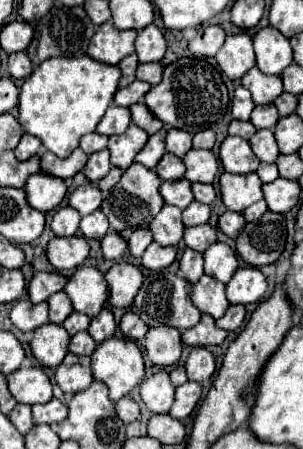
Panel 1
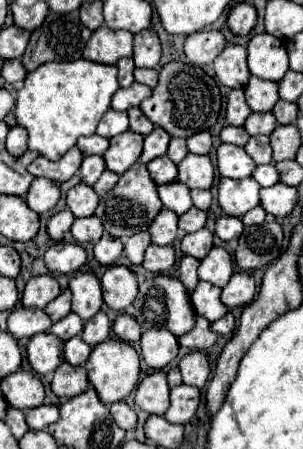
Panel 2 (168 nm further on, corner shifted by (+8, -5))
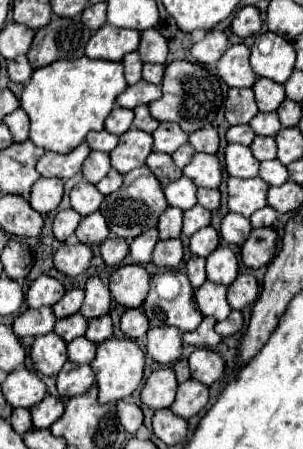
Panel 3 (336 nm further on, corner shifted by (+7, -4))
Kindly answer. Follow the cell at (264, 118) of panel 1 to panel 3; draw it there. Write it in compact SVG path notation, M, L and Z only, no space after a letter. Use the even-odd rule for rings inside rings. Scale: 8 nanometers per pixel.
M257 112L249 126L259 136L275 136L281 130L281 122L275 112Z

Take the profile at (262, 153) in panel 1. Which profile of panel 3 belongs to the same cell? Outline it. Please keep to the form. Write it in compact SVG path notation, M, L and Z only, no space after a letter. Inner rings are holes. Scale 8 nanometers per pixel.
M255 136L253 144L251 144L251 152L253 156L257 156L257 160L273 160L275 158L275 138L271 136Z

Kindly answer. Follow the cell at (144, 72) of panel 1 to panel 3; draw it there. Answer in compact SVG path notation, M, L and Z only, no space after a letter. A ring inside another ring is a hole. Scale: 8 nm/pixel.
M143 64L143 80L151 82L151 84L161 84L163 80L163 72L165 72L165 66L157 66L157 64Z

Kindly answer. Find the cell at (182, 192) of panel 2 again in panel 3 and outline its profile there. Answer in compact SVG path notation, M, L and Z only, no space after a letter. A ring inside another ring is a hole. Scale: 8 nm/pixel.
M185 176L181 180L175 180L175 182L167 184L163 190L165 190L165 198L167 198L169 206L177 206L181 210L189 210L197 202L197 198L195 198L197 186Z

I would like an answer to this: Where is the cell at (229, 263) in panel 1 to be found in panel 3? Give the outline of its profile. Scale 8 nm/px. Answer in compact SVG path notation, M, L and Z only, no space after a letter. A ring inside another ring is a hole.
M219 246L215 252L207 256L207 280L229 286L239 274L237 256L231 248Z

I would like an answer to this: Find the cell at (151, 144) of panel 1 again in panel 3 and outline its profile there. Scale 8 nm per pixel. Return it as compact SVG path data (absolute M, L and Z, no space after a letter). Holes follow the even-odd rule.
M171 122L159 124L159 128L153 132L153 152L173 154L185 142L187 142L187 134L177 124Z

